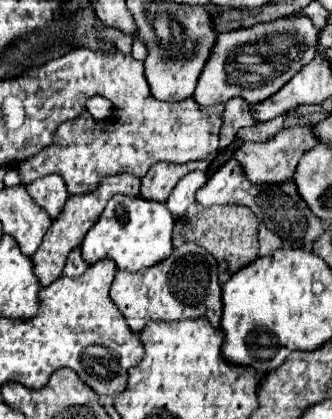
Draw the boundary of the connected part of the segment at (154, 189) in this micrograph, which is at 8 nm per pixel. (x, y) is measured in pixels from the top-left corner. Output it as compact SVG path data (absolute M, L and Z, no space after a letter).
M218 151L212 153L212 158L189 162L187 164L153 164L153 168L147 172L147 176L141 180L139 196L145 200L157 200L163 202L169 198L171 188L185 176L194 170L206 171L216 157Z

